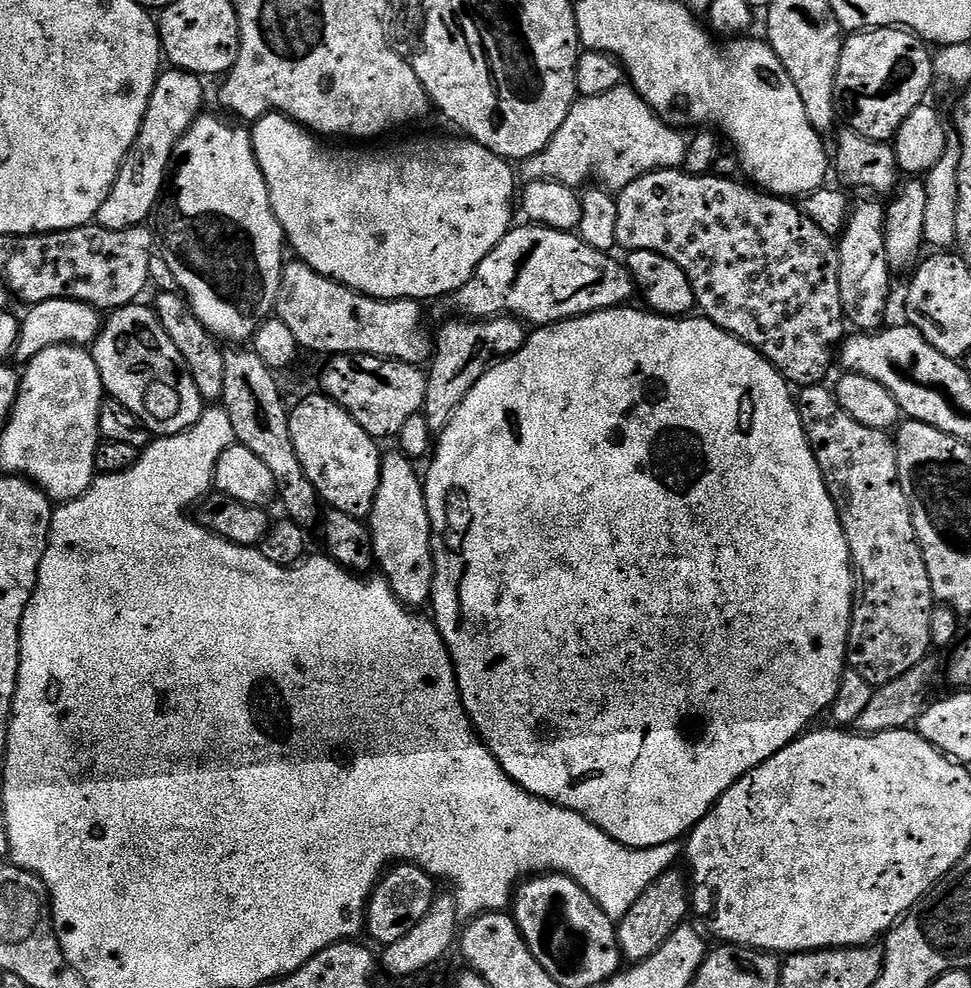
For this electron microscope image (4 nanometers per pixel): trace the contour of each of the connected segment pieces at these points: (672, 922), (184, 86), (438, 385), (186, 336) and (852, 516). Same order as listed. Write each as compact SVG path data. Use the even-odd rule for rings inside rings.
M679 870L663 872L649 888L626 910L618 922L616 937L620 943L620 954L625 961L639 962L650 958L674 934L674 930L685 923L690 916L690 884Z
M164 70L156 77L156 85L146 106L146 118L140 127L134 146L122 162L118 178L102 206L95 223L106 230L130 230L149 223L148 215L157 211L166 191L170 165L178 142L201 116L205 81L192 72Z
M505 314L491 318L459 319L450 321L441 330L440 336L438 332L434 340L434 355L426 372L428 385L422 412L428 417L433 430L446 427L462 398L474 390L474 382L478 382L478 378L482 378L494 362L513 356L526 339L525 325L514 316Z
M160 292L157 297L154 301L156 317L162 322L166 334L170 334L170 342L178 346L178 354L182 354L186 362L194 378L194 386L198 386L198 394L206 402L223 401L226 390L226 358L221 341L213 336L206 326L202 326L202 322L196 317L183 295L175 292Z
M811 384L808 388L800 388L796 396L796 409L802 418L802 426L804 427L806 438L810 442L812 452L815 454L818 466L822 470L822 478L826 482L830 498L836 503L836 509L838 510L840 521L842 522L844 533L846 534L848 549L852 555L854 576L858 581L858 591L854 596L852 621L850 622L850 630L848 631L847 667L855 670L858 674L862 674L862 678L866 678L866 682L870 682L874 686L879 686L886 682L894 682L894 678L898 678L901 674L906 674L906 670L914 670L914 666L921 664L929 655L928 648L931 649L933 647L932 613L934 611L934 597L932 594L932 587L930 586L930 574L926 570L924 555L922 554L920 543L918 542L916 531L914 530L914 518L910 510L910 502L906 498L906 494L902 490L900 479L898 478L896 445L893 437L889 435L885 429L862 426L862 422L850 418L850 414L846 414L846 410L842 410L842 406L836 401L835 391L824 384Z

